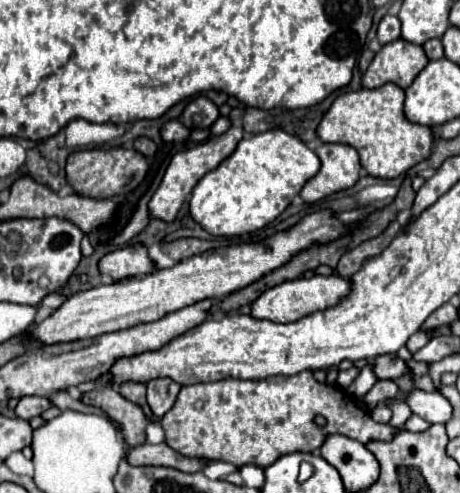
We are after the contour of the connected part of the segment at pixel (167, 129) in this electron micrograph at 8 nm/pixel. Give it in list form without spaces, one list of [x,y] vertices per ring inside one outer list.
[[[170,120],[162,126],[160,136],[164,142],[184,142],[190,136],[190,130],[186,126],[182,126],[178,120]]]

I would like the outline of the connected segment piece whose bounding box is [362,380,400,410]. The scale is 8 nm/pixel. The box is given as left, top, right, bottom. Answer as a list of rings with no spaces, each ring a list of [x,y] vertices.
[[[378,380],[374,386],[372,386],[372,390],[364,396],[364,406],[368,408],[368,410],[372,410],[376,404],[380,404],[380,402],[384,402],[386,398],[394,398],[396,394],[400,394],[400,388],[398,388],[398,384],[394,382],[394,380]]]

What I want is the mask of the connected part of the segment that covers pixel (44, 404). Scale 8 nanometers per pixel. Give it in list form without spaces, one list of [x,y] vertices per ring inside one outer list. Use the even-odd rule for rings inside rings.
[[[24,396],[16,406],[16,416],[24,418],[24,420],[30,420],[34,416],[40,416],[42,412],[46,412],[52,406],[54,404],[44,396]]]

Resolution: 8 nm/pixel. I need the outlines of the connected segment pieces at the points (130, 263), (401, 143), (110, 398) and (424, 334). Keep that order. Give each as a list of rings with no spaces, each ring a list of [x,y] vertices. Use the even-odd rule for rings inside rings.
[[[132,244],[122,250],[110,252],[100,260],[100,272],[110,274],[114,280],[130,276],[146,276],[156,270],[154,260],[144,244]]]
[[[392,82],[374,90],[360,88],[340,94],[324,114],[316,134],[322,142],[340,142],[356,148],[360,154],[360,164],[370,176],[396,178],[418,162],[426,160],[434,148],[432,128],[412,124],[404,116],[404,98],[404,90]]]
[[[104,386],[102,390],[92,390],[84,394],[82,402],[100,408],[112,422],[118,422],[124,444],[132,448],[144,444],[148,418],[138,404],[122,398],[114,386]]]
[[[418,330],[416,334],[410,336],[410,340],[408,340],[408,350],[410,350],[410,352],[420,350],[430,338],[432,338],[432,330]]]

